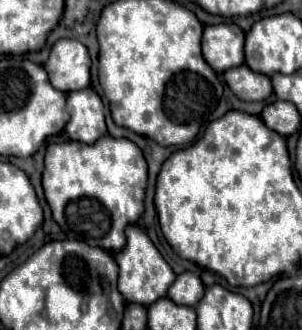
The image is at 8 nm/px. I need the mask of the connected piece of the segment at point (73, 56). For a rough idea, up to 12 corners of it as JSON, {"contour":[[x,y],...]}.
{"contour":[[59,39],[43,67],[63,93],[89,87],[91,59]]}

